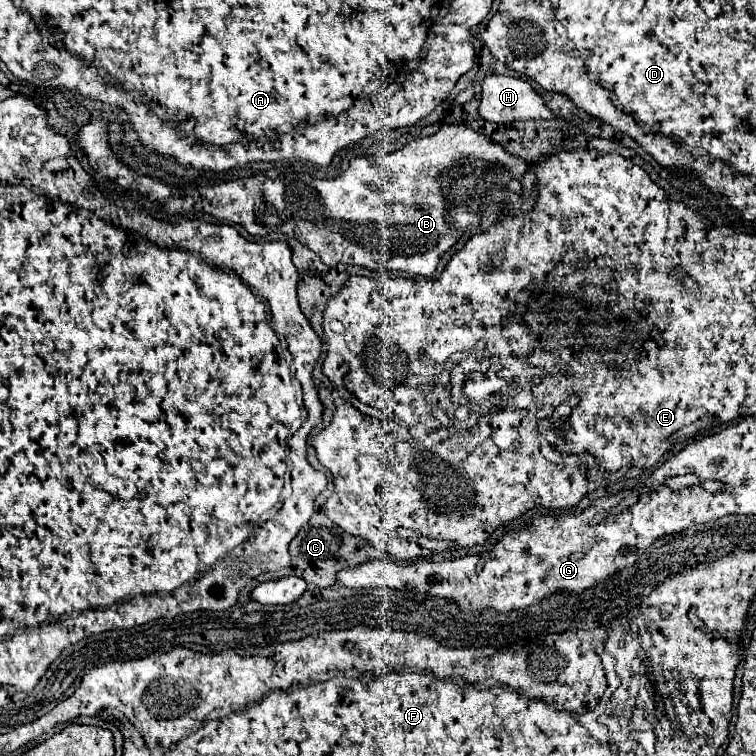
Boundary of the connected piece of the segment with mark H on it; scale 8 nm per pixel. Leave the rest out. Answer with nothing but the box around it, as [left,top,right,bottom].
[478,75,558,123]

